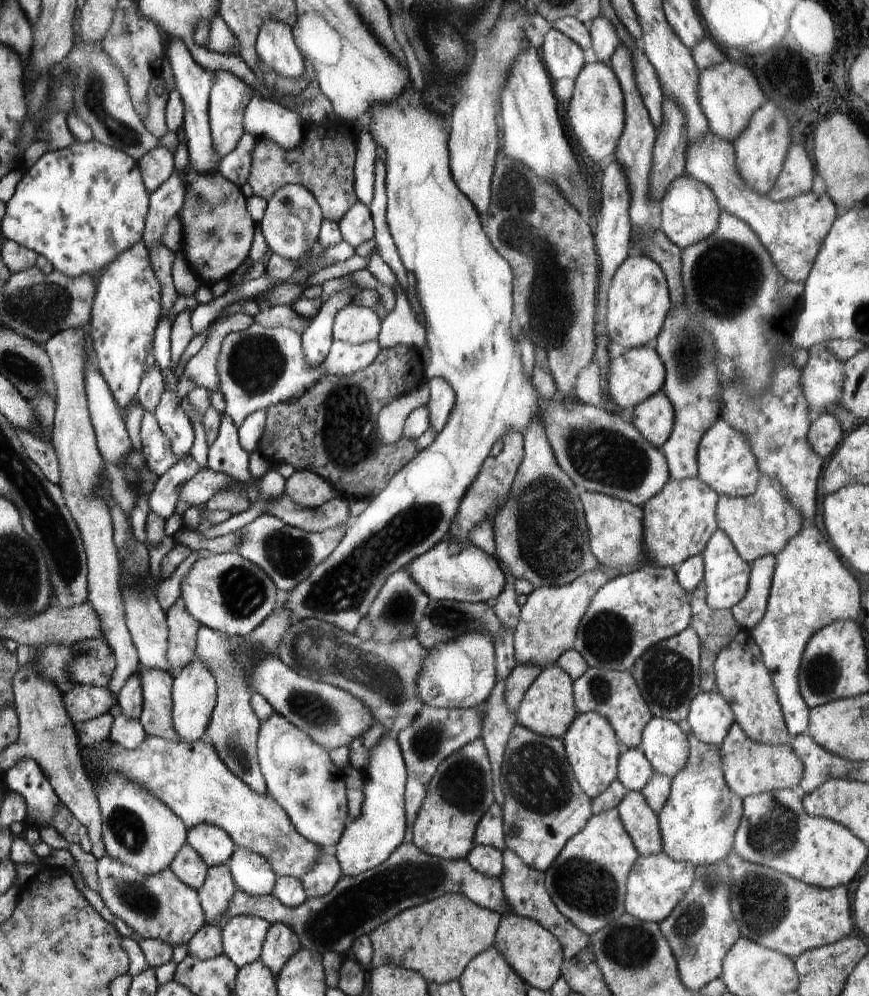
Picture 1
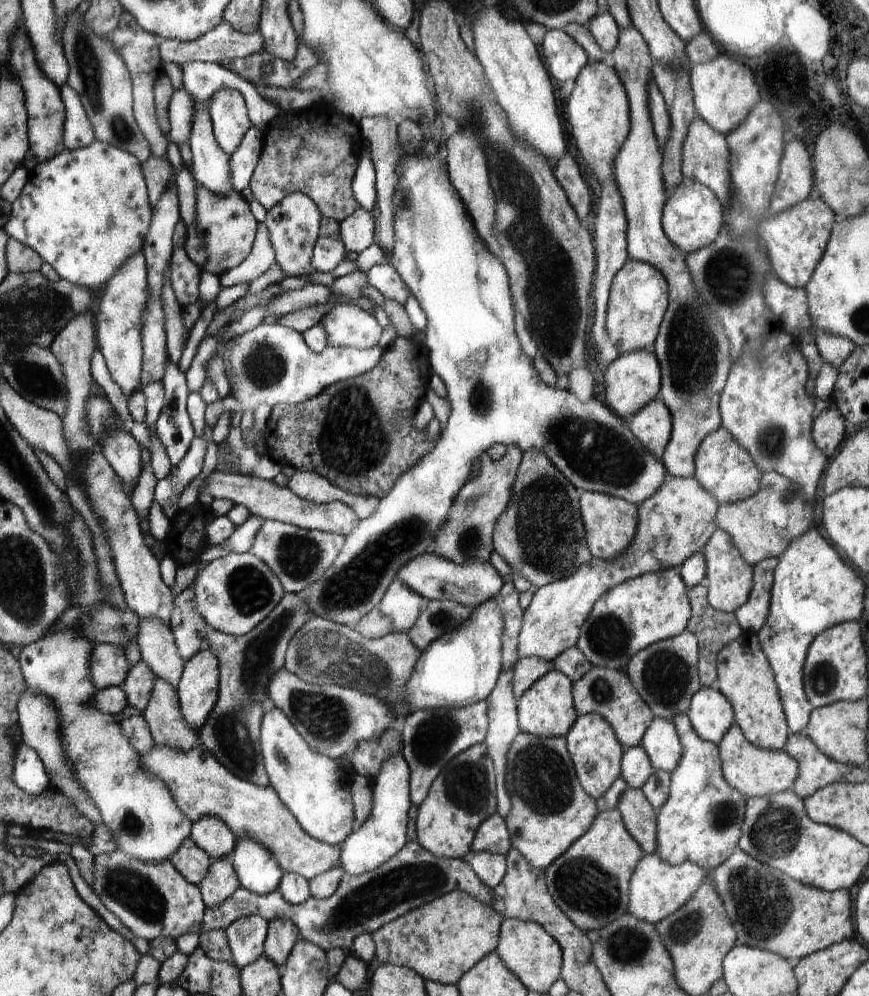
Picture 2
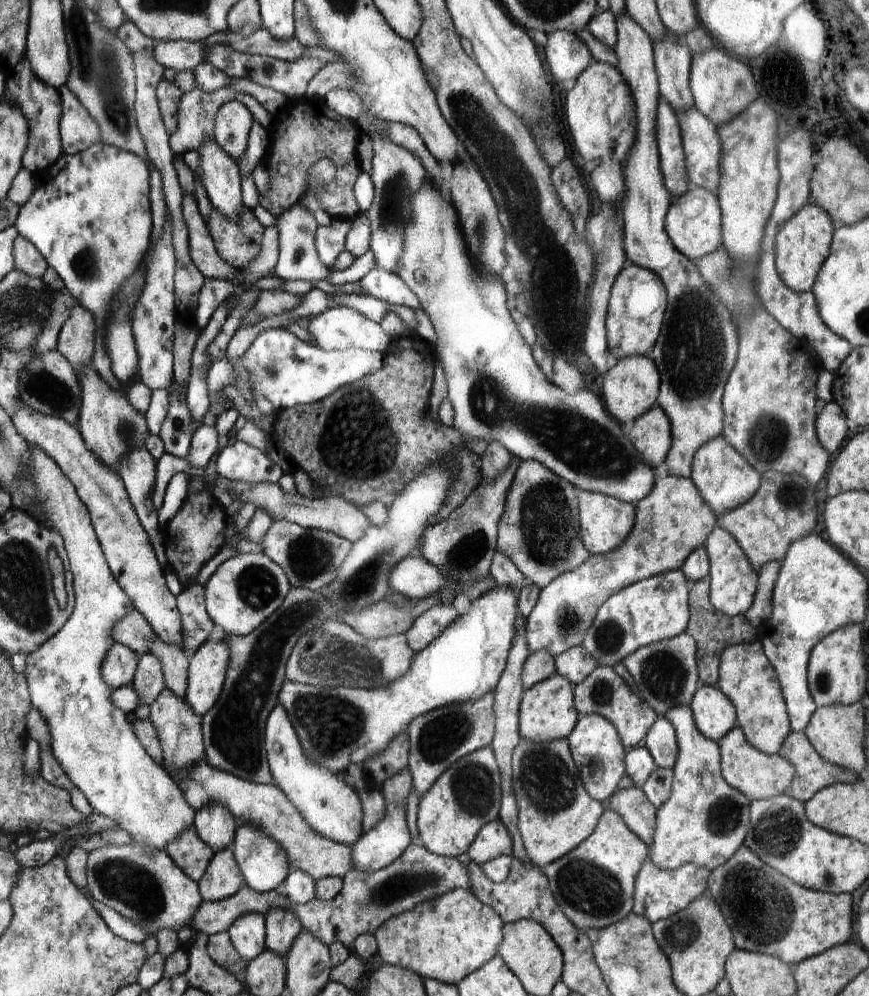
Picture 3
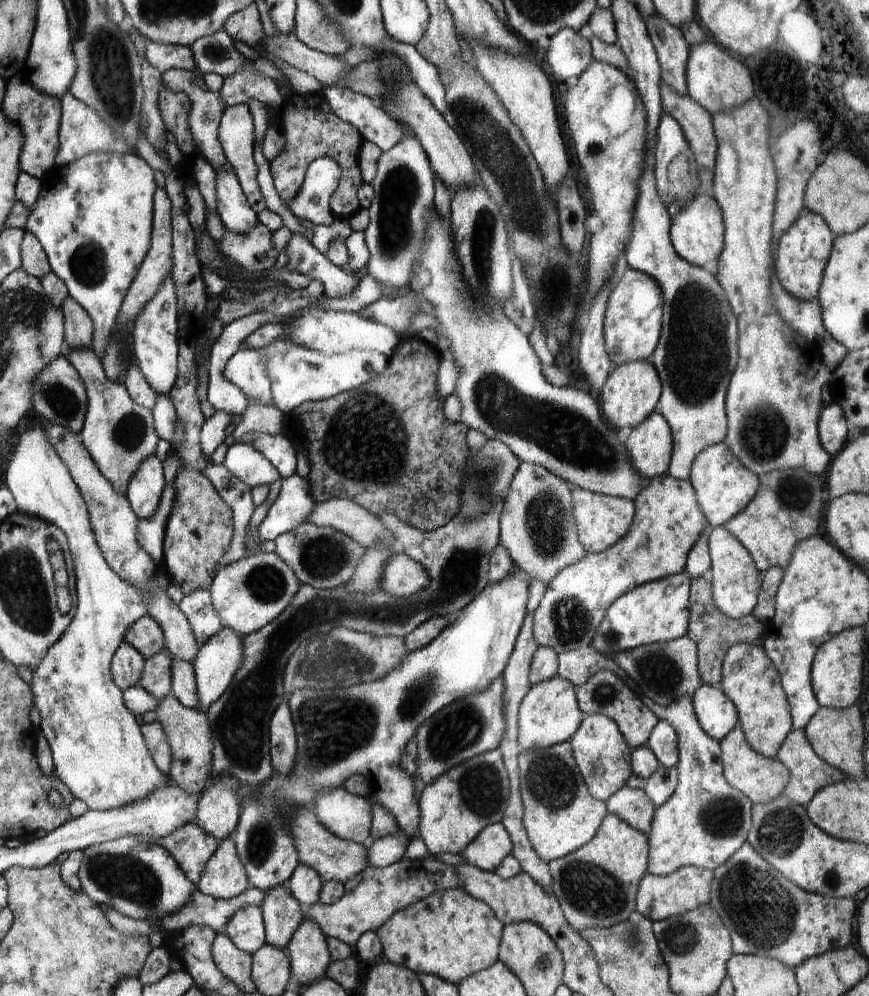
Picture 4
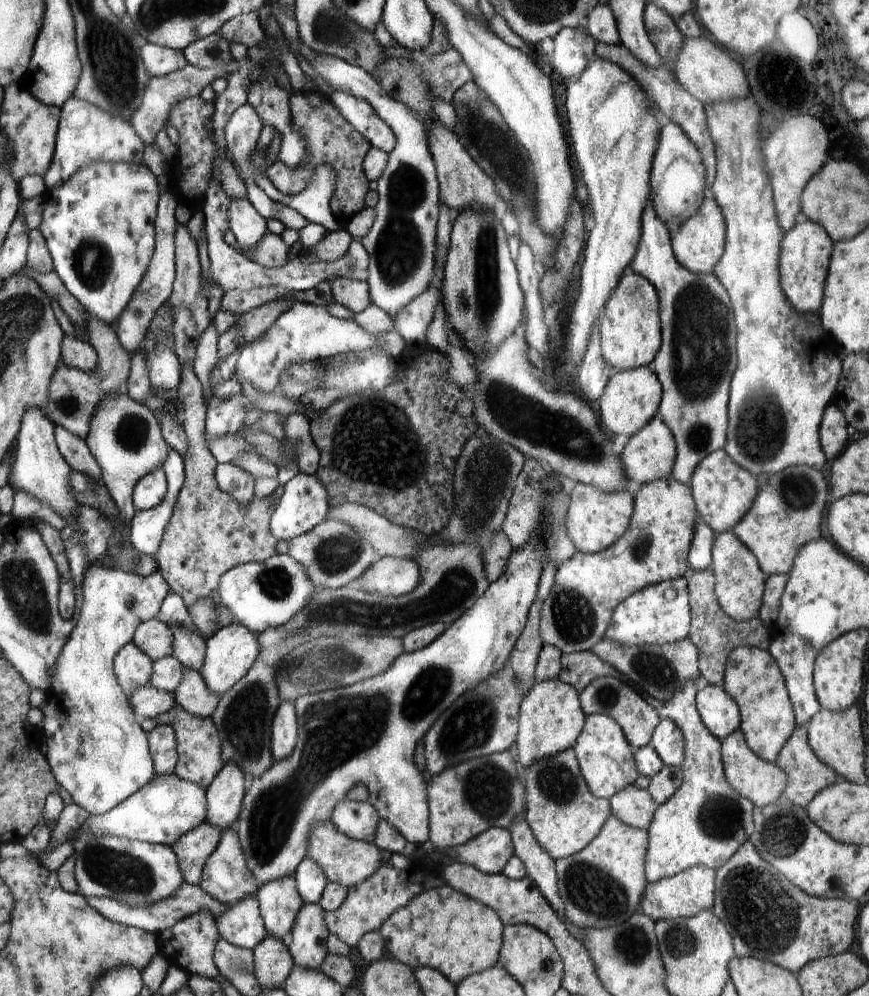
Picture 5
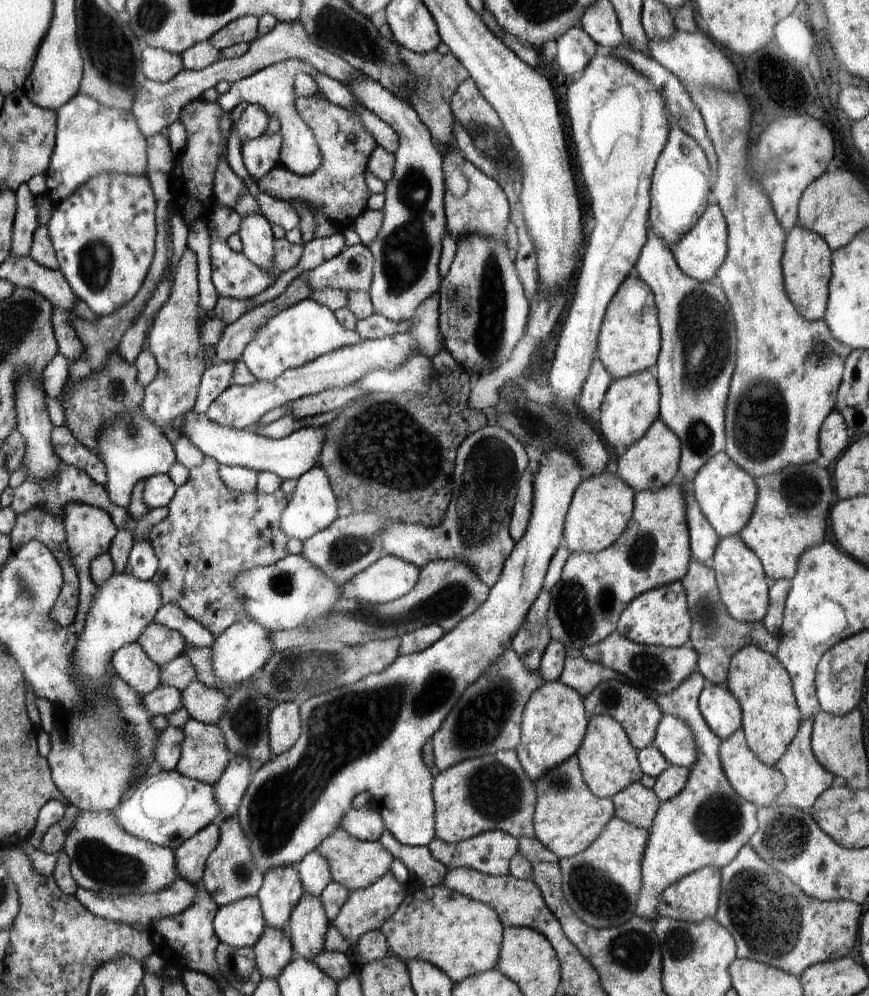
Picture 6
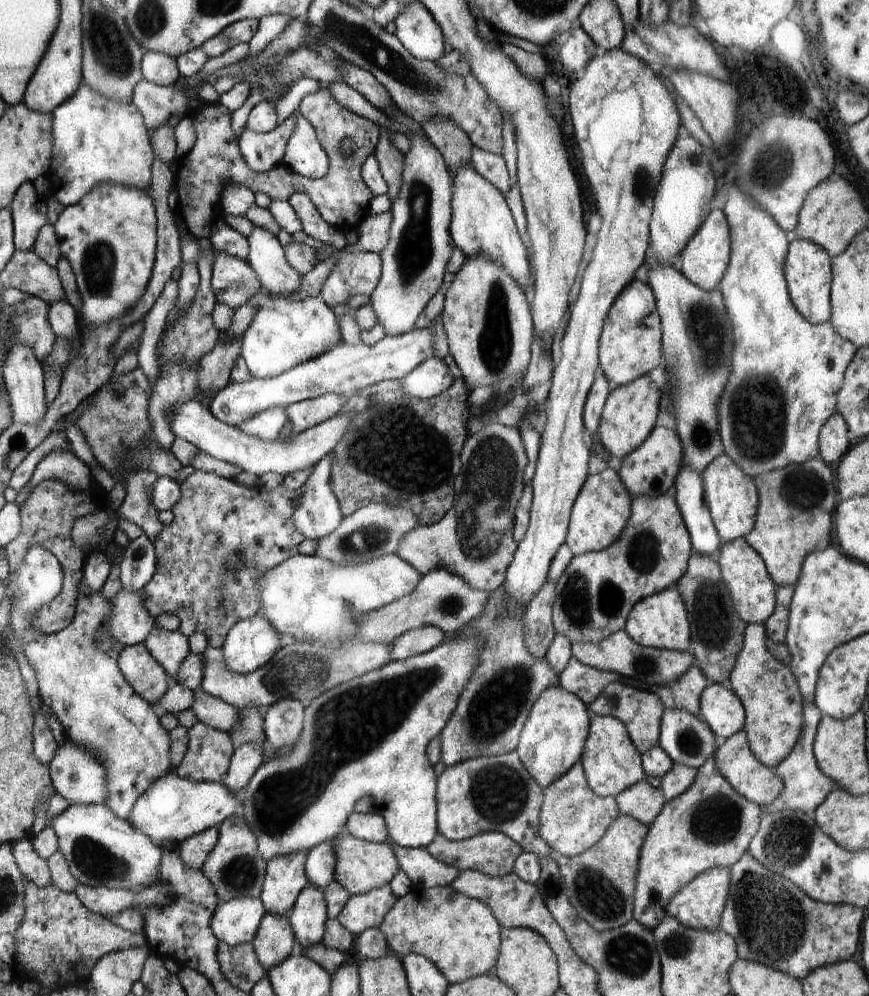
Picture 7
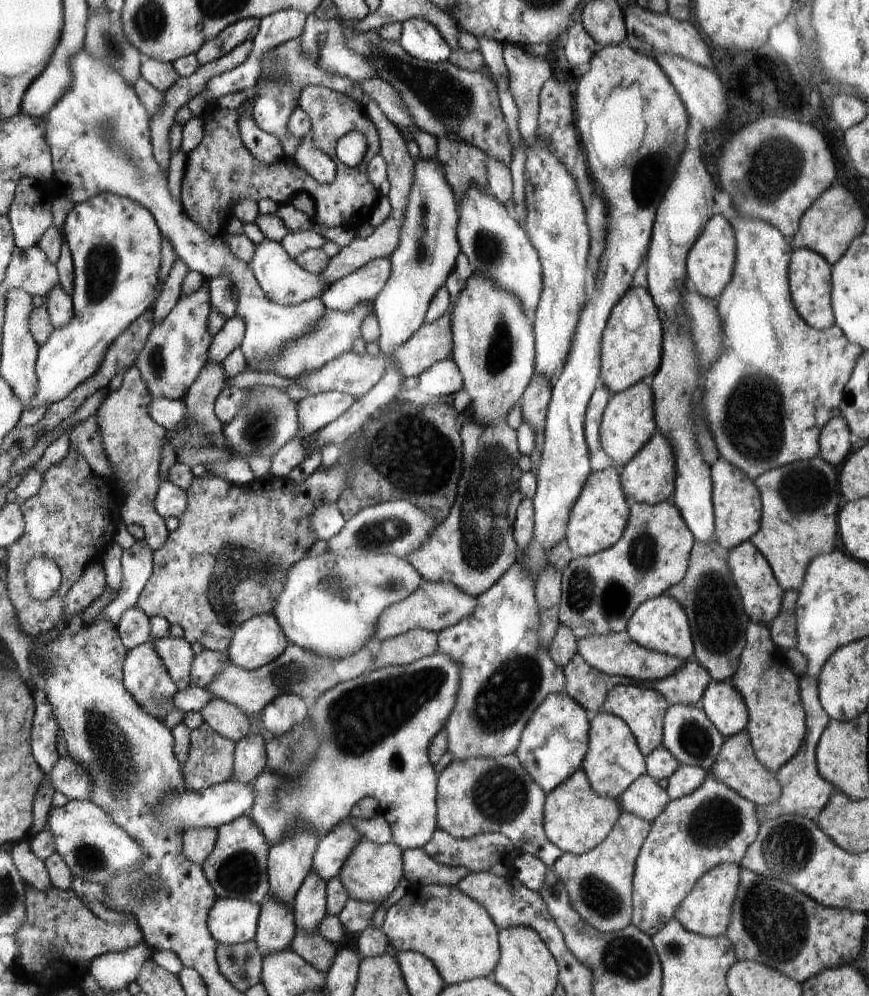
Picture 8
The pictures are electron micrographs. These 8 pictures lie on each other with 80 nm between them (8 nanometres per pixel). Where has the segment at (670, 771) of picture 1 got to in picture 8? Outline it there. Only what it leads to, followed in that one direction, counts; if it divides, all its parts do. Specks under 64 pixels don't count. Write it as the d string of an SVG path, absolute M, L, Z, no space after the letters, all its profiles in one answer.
M669 705L663 720L663 744L680 765L699 766L710 772L720 749L727 739L718 732L700 705Z

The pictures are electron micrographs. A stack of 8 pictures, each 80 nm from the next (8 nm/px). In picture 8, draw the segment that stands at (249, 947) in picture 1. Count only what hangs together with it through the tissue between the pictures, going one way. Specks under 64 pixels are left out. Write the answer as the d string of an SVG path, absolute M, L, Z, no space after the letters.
M216 899L207 927L217 943L235 945L255 938L261 906L244 899Z

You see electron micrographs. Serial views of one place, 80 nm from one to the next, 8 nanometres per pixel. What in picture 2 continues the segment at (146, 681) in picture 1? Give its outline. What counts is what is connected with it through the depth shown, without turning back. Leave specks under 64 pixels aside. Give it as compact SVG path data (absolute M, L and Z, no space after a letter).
M158 676L150 692L148 706L141 715L155 744L188 752L194 744L200 743L198 731L192 730L182 718L176 689Z

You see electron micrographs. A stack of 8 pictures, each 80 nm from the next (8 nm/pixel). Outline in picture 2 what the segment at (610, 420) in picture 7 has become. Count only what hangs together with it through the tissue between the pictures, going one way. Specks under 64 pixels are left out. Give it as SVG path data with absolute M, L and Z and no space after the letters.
M632 350L619 356L609 365L604 379L606 383L606 402L612 411L624 421L636 414L642 406L659 397L662 374L656 356L650 350Z

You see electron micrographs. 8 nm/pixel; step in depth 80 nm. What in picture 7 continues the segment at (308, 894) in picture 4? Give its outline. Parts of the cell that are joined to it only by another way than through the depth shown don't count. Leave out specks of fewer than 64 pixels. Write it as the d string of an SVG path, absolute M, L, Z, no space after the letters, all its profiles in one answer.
M335 840L317 844L307 856L305 871L311 885L323 889L335 878Z

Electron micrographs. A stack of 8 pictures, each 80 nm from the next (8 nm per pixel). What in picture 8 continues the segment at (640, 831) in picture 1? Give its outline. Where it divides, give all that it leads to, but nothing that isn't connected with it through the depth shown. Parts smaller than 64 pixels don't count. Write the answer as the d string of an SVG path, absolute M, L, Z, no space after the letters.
M648 773L637 778L620 796L623 810L652 823L671 799Z

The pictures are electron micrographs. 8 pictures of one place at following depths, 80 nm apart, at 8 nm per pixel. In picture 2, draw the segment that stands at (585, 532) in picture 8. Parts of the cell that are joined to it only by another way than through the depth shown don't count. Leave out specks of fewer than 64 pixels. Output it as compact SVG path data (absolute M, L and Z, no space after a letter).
M589 491L580 492L579 504L586 532L586 545L592 557L608 561L624 554L638 530L638 506L617 497Z

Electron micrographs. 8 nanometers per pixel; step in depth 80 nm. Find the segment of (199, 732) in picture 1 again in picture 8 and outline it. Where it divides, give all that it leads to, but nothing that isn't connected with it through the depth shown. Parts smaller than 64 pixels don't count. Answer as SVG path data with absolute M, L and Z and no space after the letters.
M272 613L256 615L234 631L226 656L237 667L254 670L276 660L289 643Z

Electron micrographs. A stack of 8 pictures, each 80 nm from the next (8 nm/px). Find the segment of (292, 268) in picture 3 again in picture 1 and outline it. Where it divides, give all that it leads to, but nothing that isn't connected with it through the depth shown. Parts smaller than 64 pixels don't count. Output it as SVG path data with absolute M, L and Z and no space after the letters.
M286 184L280 186L272 198L267 201L267 208L263 220L260 222L262 235L273 255L282 256L286 260L300 260L308 252L319 238L319 231L325 217L322 215L319 203L312 196L310 190L298 184Z

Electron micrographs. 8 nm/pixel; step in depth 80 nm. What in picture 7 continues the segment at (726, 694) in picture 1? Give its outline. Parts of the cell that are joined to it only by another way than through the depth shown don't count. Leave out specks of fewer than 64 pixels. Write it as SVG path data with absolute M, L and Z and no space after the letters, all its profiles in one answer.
M750 623L743 634L742 650L727 685L741 700L745 710L745 725L749 747L764 766L776 768L795 742L803 728L803 696L792 671L780 662L767 647L767 630L762 623Z

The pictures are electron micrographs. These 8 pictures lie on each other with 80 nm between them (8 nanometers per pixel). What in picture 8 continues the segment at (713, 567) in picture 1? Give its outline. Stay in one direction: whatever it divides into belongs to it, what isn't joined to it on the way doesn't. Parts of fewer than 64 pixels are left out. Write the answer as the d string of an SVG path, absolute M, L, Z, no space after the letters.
M750 541L724 554L750 621L770 624L779 615L785 590L778 584L768 561Z

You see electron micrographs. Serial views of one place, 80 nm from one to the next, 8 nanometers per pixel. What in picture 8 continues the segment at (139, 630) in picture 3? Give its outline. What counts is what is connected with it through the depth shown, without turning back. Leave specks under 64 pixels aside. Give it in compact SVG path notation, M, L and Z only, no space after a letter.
M172 636L153 641L172 680L180 691L184 691L188 685L192 685L191 664L195 655L191 644L184 637L175 638Z

